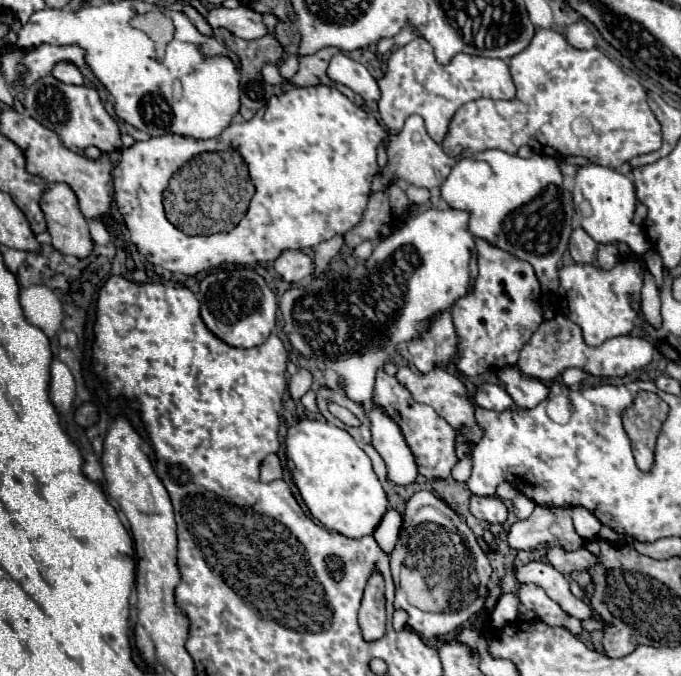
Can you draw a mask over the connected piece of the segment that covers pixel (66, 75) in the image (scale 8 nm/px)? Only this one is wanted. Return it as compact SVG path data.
M66 61L58 63L58 65L54 67L52 75L54 75L58 81L62 81L62 83L72 83L72 85L80 85L80 83L84 81L84 77L82 77L82 73L78 71L78 67L76 67L74 63L66 63Z

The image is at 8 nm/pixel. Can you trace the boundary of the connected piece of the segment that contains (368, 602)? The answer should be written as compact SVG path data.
M380 573L368 577L362 605L358 611L358 623L366 641L378 641L386 633L386 611L384 611L384 579Z

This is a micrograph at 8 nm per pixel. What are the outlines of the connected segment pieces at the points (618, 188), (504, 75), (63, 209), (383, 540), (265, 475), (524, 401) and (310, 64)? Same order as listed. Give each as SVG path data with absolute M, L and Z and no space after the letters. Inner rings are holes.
M586 165L580 167L576 173L576 187L574 187L574 205L578 209L578 219L582 229L594 239L600 241L602 245L610 245L610 243L626 243L634 253L642 255L644 251L650 249L650 243L642 231L640 225L632 223L634 217L634 205L636 205L636 191L632 181L618 173L616 169L610 167L602 167L602 165ZM582 203L590 203L592 207L592 215L584 217L580 213L580 205Z
M416 37L404 47L398 47L392 51L388 59L388 69L386 73L378 79L380 87L380 101L378 101L378 111L382 121L386 123L388 131L398 133L410 115L420 115L424 117L428 135L436 141L442 143L452 115L458 111L460 105L480 99L480 97L490 97L490 99L512 99L516 95L516 87L510 77L508 63L502 59L488 59L488 57L476 57L468 53L458 53L448 65L440 65L434 59L432 45Z
M52 183L42 199L40 207L52 237L52 247L62 255L74 255L78 259L92 253L92 239L88 223L78 209L74 191L66 183Z
M390 508L384 513L380 525L374 529L372 537L378 541L378 545L386 553L390 553L394 549L394 543L398 539L398 533L402 529L402 523L402 516L395 509Z
M268 455L260 467L260 481L276 481L282 479L282 465L278 455Z
M508 365L508 367L500 369L498 377L504 383L506 393L514 399L514 403L518 407L532 409L548 397L548 385L544 385L542 381L538 381L534 377L524 377L520 373L518 365Z
M326 47L320 49L314 55L306 55L306 57L298 57L300 61L300 69L298 73L290 79L290 83L298 85L298 87L308 87L308 85L320 85L320 79L326 79L326 67L330 63L330 57L340 53L340 49L336 47Z

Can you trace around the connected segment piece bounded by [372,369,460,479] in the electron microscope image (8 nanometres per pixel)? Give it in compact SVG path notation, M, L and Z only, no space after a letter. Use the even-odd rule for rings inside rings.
M378 371L376 373L376 385L374 385L374 397L372 401L376 405L380 405L398 425L400 431L414 455L414 461L418 465L418 473L434 479L434 477L449 477L452 467L460 461L456 457L455 439L456 432L454 429L430 407L424 403L414 401L412 393L408 393L408 389L404 389L404 385L400 385L396 381L396 377L390 377L386 371Z

